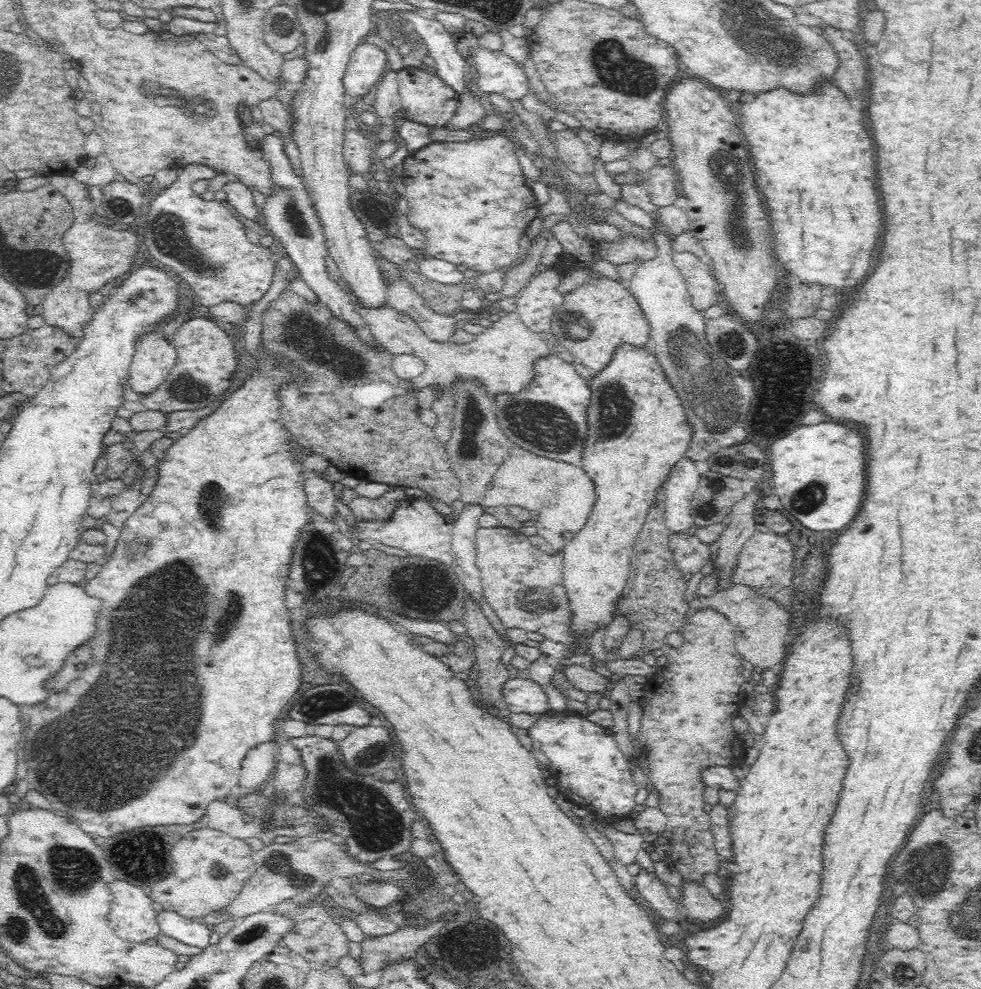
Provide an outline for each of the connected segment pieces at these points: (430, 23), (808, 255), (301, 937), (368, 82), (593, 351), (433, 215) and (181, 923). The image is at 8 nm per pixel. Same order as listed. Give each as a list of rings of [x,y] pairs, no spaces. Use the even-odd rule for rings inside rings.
[[[414,12],[399,14],[412,22],[412,28],[424,39],[427,56],[432,58],[436,68],[436,76],[448,84],[458,98],[464,95],[469,86],[469,66],[456,51],[452,35],[436,19],[425,19]]]
[[[830,83],[808,97],[774,90],[744,100],[746,102],[740,106],[739,129],[744,141],[750,144],[748,150],[754,160],[756,188],[766,190],[762,196],[768,212],[774,258],[778,258],[786,274],[798,278],[798,283],[821,286],[824,293],[824,288],[838,290],[858,284],[872,266],[872,250],[882,232],[872,140],[858,120],[860,112],[856,112],[847,96]]]
[[[290,900],[273,906],[274,911],[284,912],[296,920],[296,930],[283,936],[284,944],[295,953],[302,955],[308,962],[322,962],[326,966],[337,966],[340,958],[348,956],[348,939],[342,931],[338,918],[332,912],[330,903],[317,900],[314,905],[306,905],[296,909]],[[292,912],[295,912],[292,914]]]
[[[366,40],[358,43],[348,55],[340,83],[344,95],[367,100],[380,80],[388,75],[386,53]]]
[[[603,275],[590,276],[570,294],[566,294],[562,308],[554,314],[548,326],[555,346],[570,352],[576,362],[596,373],[611,362],[619,346],[643,348],[650,334],[647,320],[625,284]]]
[[[494,136],[483,138],[474,154],[474,140],[470,142],[434,142],[420,148],[404,159],[402,184],[408,202],[406,220],[412,227],[422,231],[428,245],[422,251],[430,257],[447,260],[477,272],[494,270],[499,266],[511,265],[520,256],[520,240],[531,222],[539,216],[538,203],[516,157],[517,144],[510,144],[508,138]],[[482,154],[496,154],[498,160],[482,158]]]
[[[163,910],[157,912],[157,923],[161,932],[191,946],[205,949],[210,946],[209,938],[212,926],[205,926],[204,921],[188,918],[178,913]]]

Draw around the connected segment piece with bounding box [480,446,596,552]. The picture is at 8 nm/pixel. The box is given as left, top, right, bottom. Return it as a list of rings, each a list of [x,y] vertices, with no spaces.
[[[512,446],[508,450],[508,458],[498,466],[491,482],[494,486],[487,489],[480,504],[484,507],[521,506],[529,512],[538,512],[539,518],[534,523],[537,534],[545,538],[557,552],[564,548],[565,533],[576,533],[584,526],[596,498],[594,481],[585,470],[578,468],[578,465],[536,455],[521,446]]]

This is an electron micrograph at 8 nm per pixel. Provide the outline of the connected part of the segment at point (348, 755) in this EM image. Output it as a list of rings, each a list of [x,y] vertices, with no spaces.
[[[365,724],[355,726],[346,738],[342,738],[339,742],[340,752],[344,761],[348,764],[358,761],[358,756],[378,744],[391,744],[391,733],[384,726],[372,726]]]

